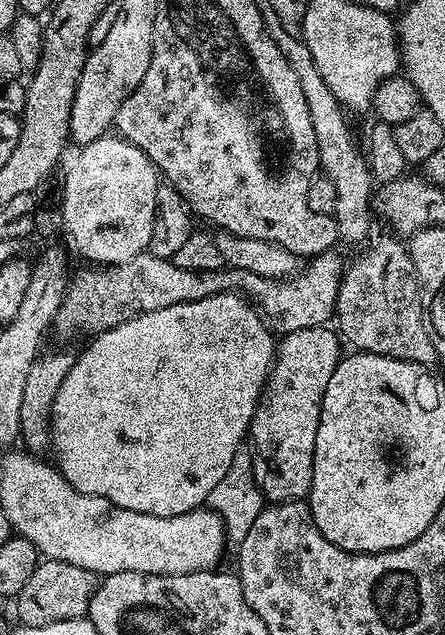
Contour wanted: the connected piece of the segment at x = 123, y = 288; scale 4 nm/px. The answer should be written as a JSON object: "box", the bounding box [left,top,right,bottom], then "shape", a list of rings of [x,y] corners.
{"box":[52,251,343,337],"shape":[[[148,251],[141,252],[137,257],[120,262],[117,265],[94,264],[91,269],[81,269],[72,274],[69,288],[65,290],[65,298],[61,301],[59,311],[53,319],[52,328],[58,329],[65,337],[81,337],[84,333],[96,335],[106,329],[114,329],[119,323],[127,323],[127,319],[138,317],[151,311],[163,311],[163,307],[175,307],[179,303],[191,303],[199,299],[207,299],[216,293],[236,291],[255,303],[262,317],[278,334],[286,335],[297,332],[301,328],[315,328],[332,322],[337,307],[337,296],[343,276],[343,261],[337,251],[321,253],[312,258],[311,263],[301,272],[284,279],[267,279],[259,275],[251,275],[251,271],[238,269],[216,269],[215,271],[183,271],[183,267],[175,267],[168,257],[156,257]]]}

